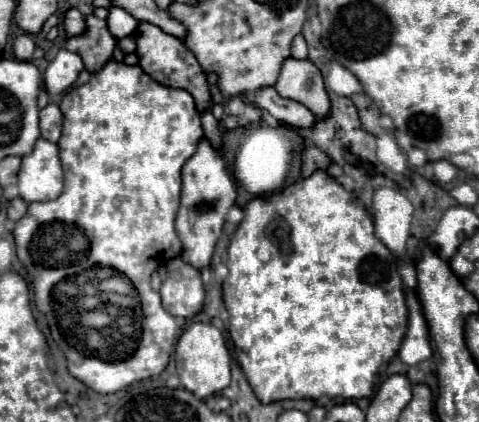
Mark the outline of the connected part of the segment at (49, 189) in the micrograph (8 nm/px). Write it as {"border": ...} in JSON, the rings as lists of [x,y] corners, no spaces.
{"border":[[[42,137],[36,141],[34,151],[22,159],[18,189],[28,203],[52,201],[62,193],[62,167],[54,143]]]}

